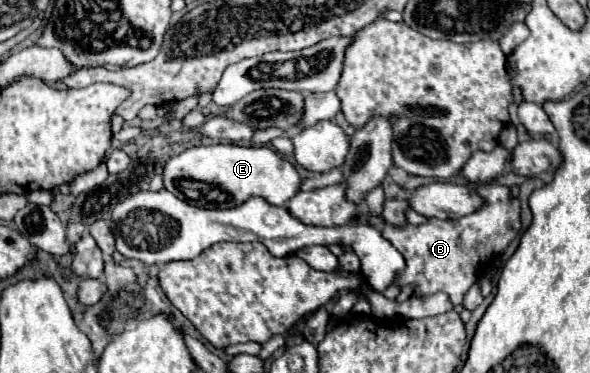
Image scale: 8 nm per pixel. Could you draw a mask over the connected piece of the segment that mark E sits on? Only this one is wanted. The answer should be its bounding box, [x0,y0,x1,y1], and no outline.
[164,144,300,208]

